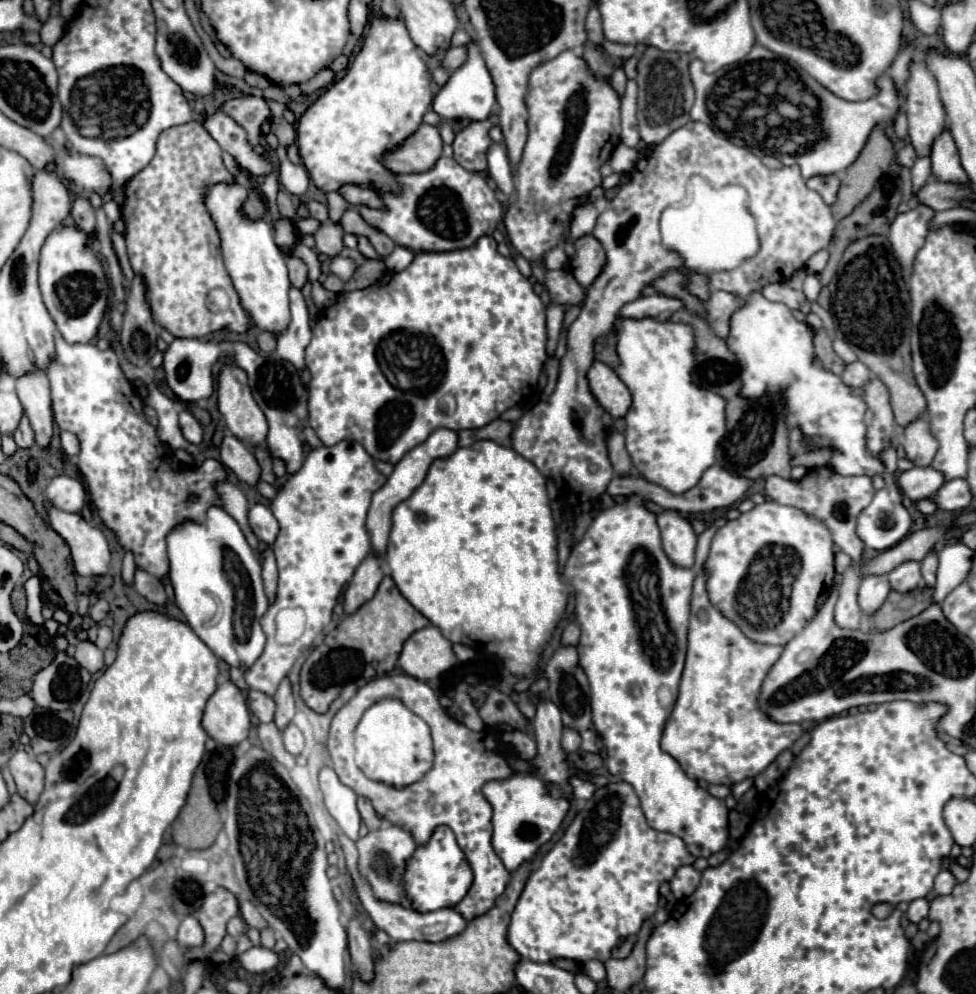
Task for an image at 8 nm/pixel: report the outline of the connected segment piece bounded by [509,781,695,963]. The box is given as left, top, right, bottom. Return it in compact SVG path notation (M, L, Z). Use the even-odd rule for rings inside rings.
M619 781L599 787L575 815L563 837L543 857L537 871L529 875L511 915L509 943L523 959L537 963L549 963L559 957L581 963L597 959L603 963L611 957L611 949L619 939L639 933L643 921L653 917L659 901L659 885L671 881L681 865L693 865L693 861L695 857L677 835L659 833L647 825L639 797L629 783Z

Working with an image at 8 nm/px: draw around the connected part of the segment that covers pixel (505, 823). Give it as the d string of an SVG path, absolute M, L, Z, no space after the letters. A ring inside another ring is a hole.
M517 773L505 781L489 781L483 793L493 805L493 849L509 871L533 859L539 847L553 837L569 811L567 799L553 799L545 781L525 773Z

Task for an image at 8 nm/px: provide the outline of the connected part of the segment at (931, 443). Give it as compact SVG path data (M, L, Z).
M919 417L909 427L903 429L901 443L905 449L905 457L915 467L927 467L931 465L935 453L937 453L937 441L931 435L929 421L925 417Z

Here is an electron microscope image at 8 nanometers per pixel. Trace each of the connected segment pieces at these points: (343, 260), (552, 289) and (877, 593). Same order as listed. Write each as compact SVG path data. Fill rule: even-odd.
M341 255L336 256L333 261L331 261L331 273L339 275L343 281L347 281L347 279L353 275L355 267L357 267L357 265L355 265L354 260Z
M569 267L545 271L545 287L549 291L553 305L575 307L581 305L585 299L585 289L577 283Z
M865 575L859 587L859 607L865 615L873 615L887 599L891 587L883 575Z

